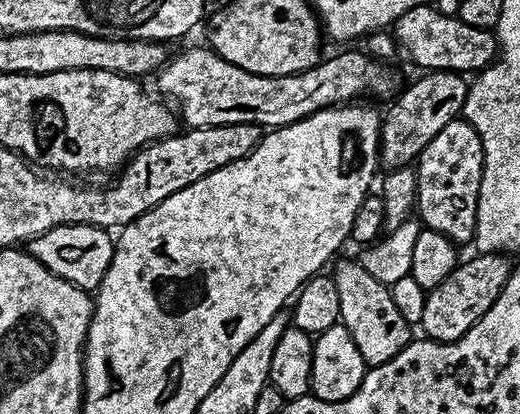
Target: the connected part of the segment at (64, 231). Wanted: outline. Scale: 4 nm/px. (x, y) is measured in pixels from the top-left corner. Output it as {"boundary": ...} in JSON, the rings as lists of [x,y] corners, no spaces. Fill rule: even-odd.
{"boundary":[[[64,224],[28,241],[27,251],[43,262],[47,270],[59,274],[59,278],[86,290],[96,290],[101,286],[103,274],[107,274],[107,266],[113,261],[114,243],[114,237],[104,228],[93,224]]]}

